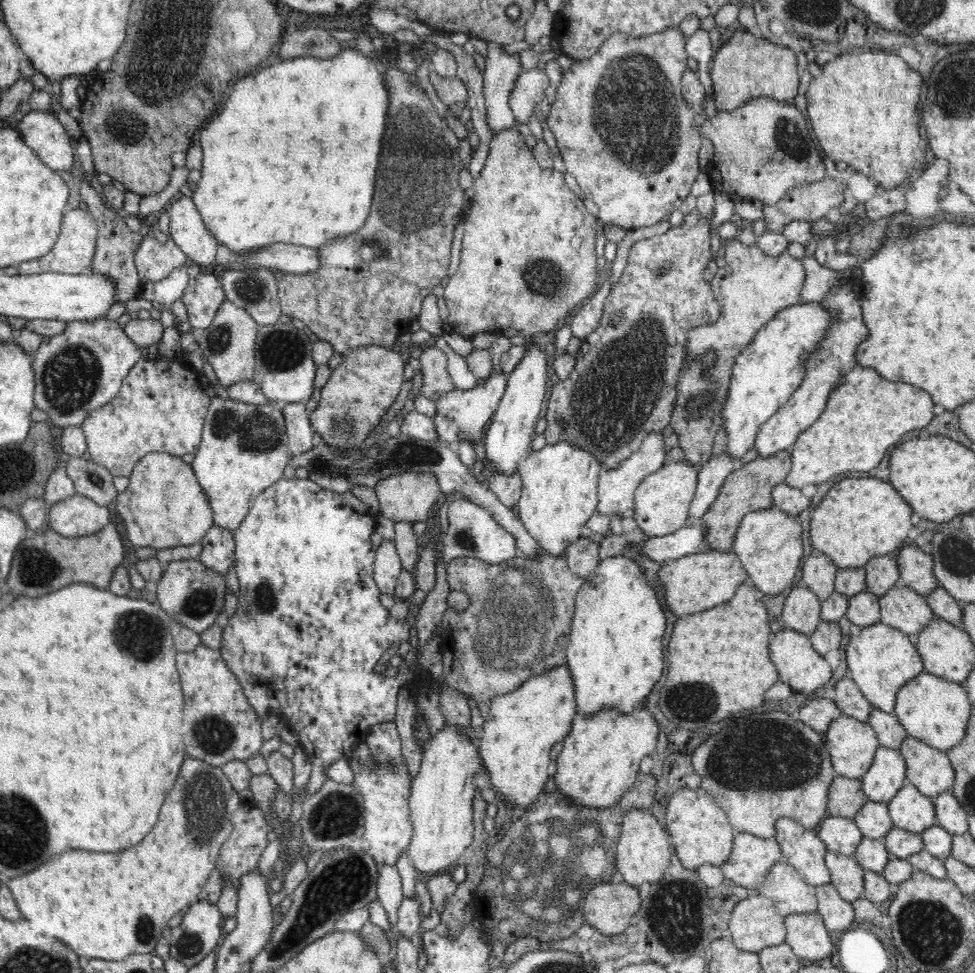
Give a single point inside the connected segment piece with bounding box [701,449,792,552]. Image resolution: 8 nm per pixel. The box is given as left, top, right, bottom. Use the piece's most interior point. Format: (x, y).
(749, 488)

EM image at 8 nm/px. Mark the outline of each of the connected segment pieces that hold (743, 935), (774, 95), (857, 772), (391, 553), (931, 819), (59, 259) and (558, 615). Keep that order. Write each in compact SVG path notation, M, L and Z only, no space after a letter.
M751 892L731 911L732 916L729 916L730 932L734 945L738 949L759 954L764 948L778 946L786 942L785 917L777 912L774 903L767 896Z
M734 32L714 54L709 73L716 108L722 112L740 108L748 100L758 97L792 101L798 92L800 75L794 51L772 43L757 32Z
M844 714L830 724L824 737L835 774L849 779L861 778L880 746L870 724Z
M384 539L375 547L373 564L373 578L381 594L394 596L400 572L402 572L401 558L397 553L395 541Z
M905 782L887 804L893 826L913 833L924 832L937 824L933 798L924 796L913 784Z
M78 207L76 209L67 208L62 217L60 232L54 248L48 252L48 255L42 256L38 260L20 263L17 265L18 272L21 275L42 274L42 272L78 275L88 272L96 253L97 236L95 218L87 210Z
M540 548L536 558L516 556L500 564L472 557L455 558L448 563L447 580L450 591L446 605L453 610L443 614L441 622L441 679L450 690L475 700L483 717L495 696L515 691L528 678L565 664L575 594L584 579L569 569L564 555L554 556Z

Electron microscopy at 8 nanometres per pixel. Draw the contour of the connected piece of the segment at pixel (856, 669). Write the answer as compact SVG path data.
M882 622L856 629L845 650L845 655L848 677L858 685L860 692L873 708L887 713L893 712L896 693L900 688L910 679L924 672L913 638Z

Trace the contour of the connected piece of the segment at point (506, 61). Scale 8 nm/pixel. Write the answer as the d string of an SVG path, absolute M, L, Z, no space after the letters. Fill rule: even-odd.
M488 42L488 52L485 60L485 71L483 72L483 95L485 99L486 120L491 130L509 129L517 126L512 108L508 105L511 90L514 88L516 77L524 71L521 66L520 55L509 55L501 50L502 45L496 42Z

